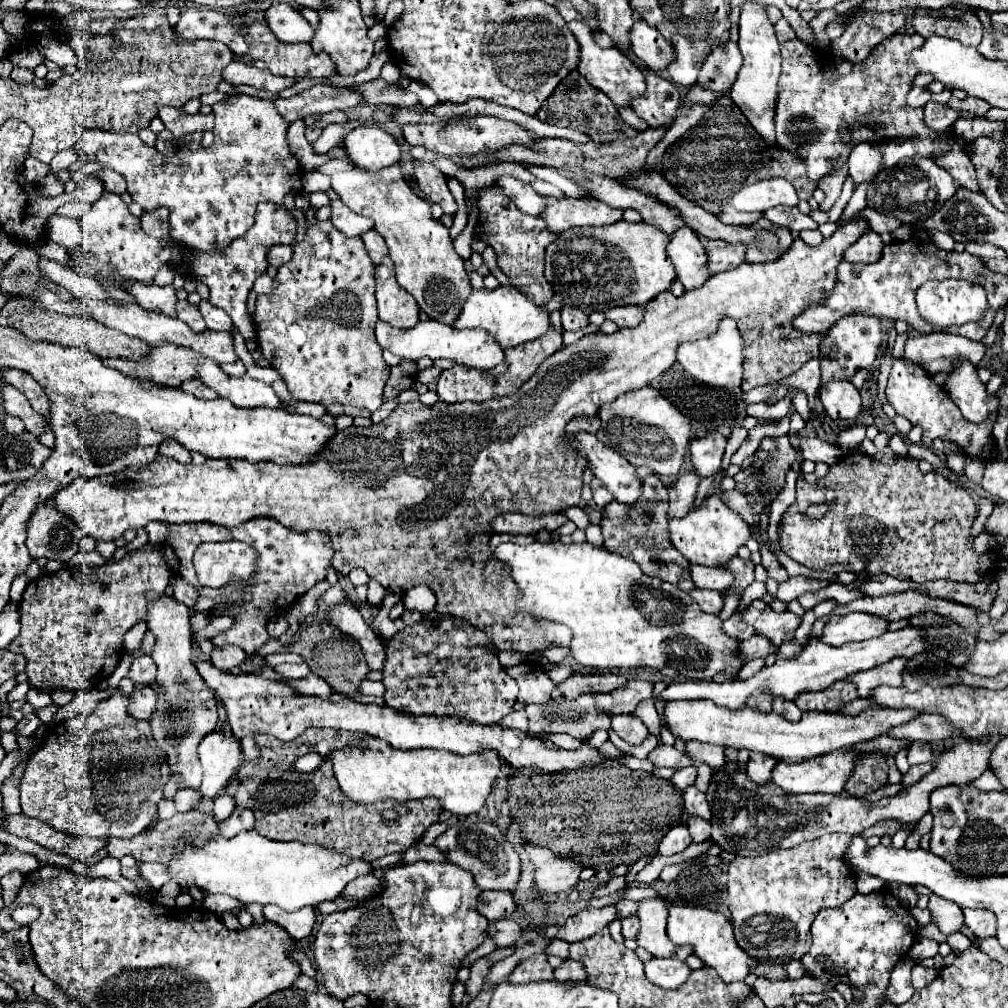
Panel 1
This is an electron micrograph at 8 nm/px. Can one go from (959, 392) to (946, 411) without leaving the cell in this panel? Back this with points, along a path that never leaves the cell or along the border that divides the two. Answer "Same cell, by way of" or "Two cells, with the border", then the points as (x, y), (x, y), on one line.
Two cells, with the border (944, 387), (949, 398), (957, 405), (965, 420), (977, 425), (986, 422), (991, 416), (995, 418)

